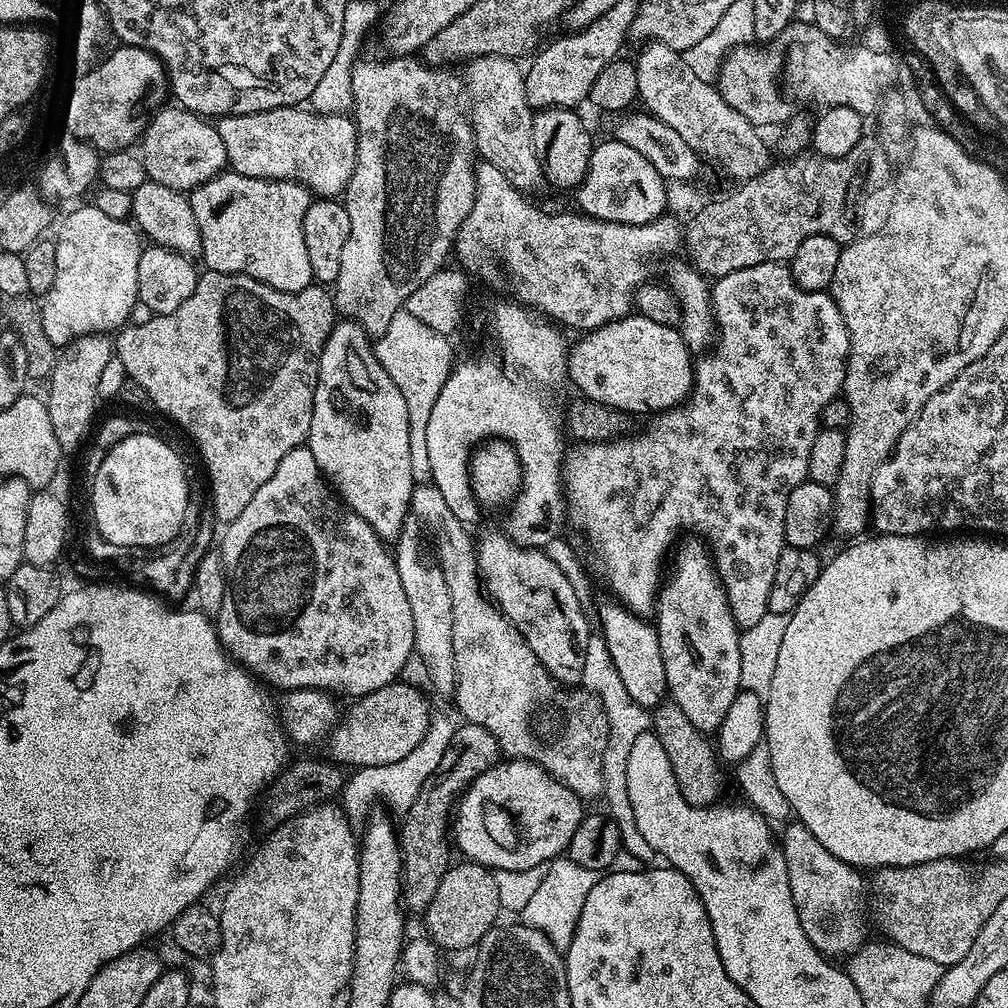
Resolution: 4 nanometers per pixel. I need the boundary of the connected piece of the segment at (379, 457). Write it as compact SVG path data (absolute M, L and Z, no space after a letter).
M351 318L341 319L328 335L320 359L320 373L314 390L314 414L306 446L314 454L324 479L341 500L353 508L386 542L400 537L402 526L410 518L414 481L410 470L410 414L402 390L386 374L376 357L373 337Z

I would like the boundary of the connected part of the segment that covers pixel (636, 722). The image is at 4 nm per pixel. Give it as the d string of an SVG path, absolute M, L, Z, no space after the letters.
M599 634L589 635L586 642L586 670L583 687L593 692L597 700L602 702L608 719L608 741L604 755L604 792L623 793L626 786L626 758L638 734L649 731L650 720L645 709L636 704L630 694L626 694L626 686L622 686L622 678L618 678L618 669L614 666L614 658L610 658L610 650L606 650L606 642Z

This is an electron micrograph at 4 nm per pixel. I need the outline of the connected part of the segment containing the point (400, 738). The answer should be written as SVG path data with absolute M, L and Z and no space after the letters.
M403 682L382 686L382 690L361 696L353 704L356 705L341 715L326 737L327 755L341 766L349 764L352 770L390 766L390 762L406 758L422 742L434 715L433 709L428 709L427 698L414 685Z

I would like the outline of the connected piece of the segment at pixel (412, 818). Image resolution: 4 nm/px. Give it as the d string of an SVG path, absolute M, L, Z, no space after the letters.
M461 723L452 736L450 746L446 754L442 754L440 769L435 772L429 783L422 786L418 798L403 813L401 823L398 828L400 838L400 853L402 854L402 874L400 875L400 899L403 907L409 913L423 914L430 902L434 898L434 890L438 890L438 882L448 872L450 859L448 860L448 848L450 852L450 813L457 807L458 801L469 786L480 777L486 770L490 770L496 764L501 763L502 753L494 734L477 724Z

